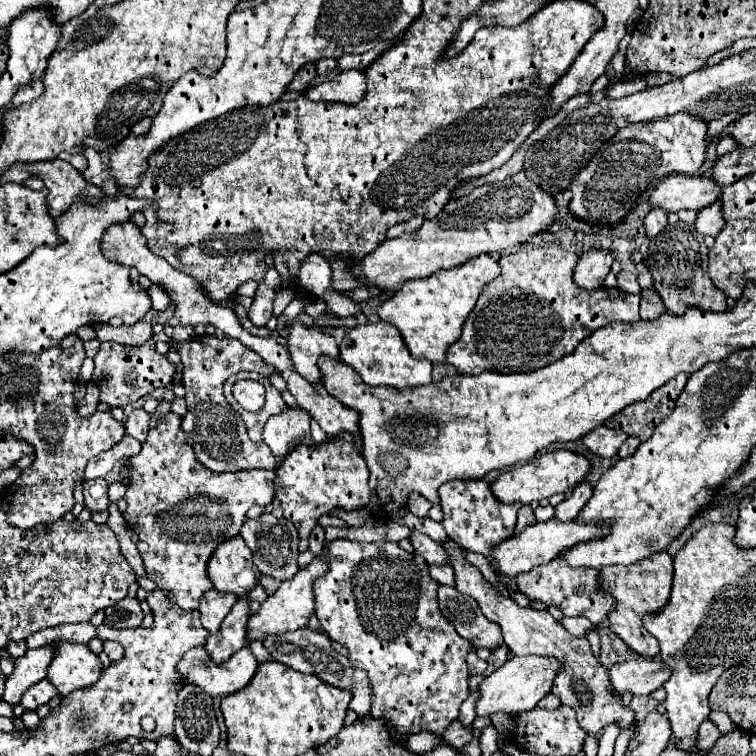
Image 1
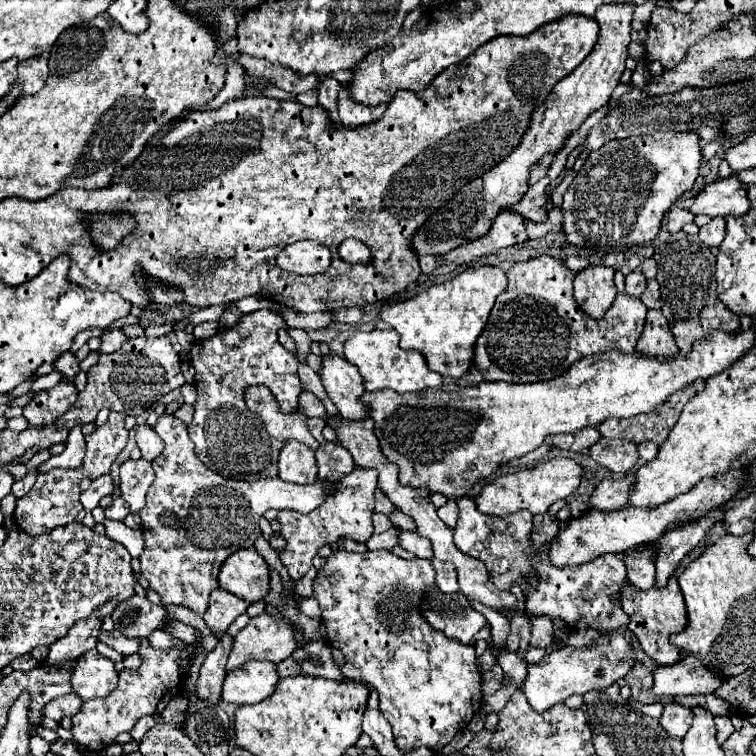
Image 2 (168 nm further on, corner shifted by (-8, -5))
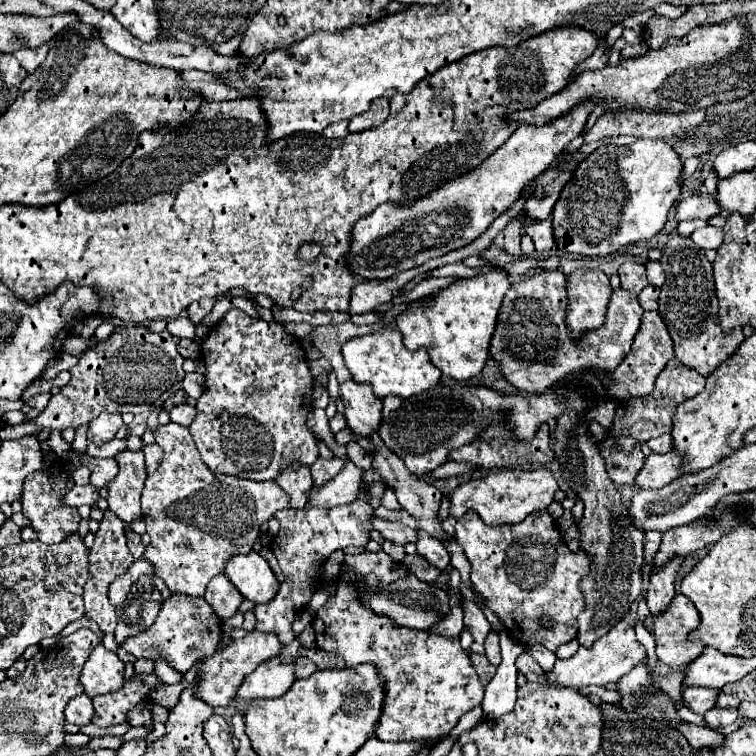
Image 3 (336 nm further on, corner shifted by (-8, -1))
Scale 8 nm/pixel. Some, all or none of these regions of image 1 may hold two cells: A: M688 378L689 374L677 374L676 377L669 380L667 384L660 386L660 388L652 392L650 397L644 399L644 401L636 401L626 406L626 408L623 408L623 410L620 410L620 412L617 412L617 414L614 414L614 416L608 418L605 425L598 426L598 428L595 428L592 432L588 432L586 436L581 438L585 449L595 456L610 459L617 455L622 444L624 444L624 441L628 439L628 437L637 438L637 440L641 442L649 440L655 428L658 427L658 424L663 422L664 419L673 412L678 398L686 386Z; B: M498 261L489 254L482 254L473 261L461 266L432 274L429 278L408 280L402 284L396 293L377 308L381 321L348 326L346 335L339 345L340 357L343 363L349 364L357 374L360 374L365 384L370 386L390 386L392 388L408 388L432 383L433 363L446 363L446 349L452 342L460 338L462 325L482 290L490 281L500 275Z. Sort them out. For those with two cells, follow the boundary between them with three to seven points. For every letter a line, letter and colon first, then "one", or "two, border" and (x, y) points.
A: two, border (604, 425), (618, 428), (629, 436)
B: two, border (381, 321), (387, 321), (397, 329), (411, 355), (433, 362)

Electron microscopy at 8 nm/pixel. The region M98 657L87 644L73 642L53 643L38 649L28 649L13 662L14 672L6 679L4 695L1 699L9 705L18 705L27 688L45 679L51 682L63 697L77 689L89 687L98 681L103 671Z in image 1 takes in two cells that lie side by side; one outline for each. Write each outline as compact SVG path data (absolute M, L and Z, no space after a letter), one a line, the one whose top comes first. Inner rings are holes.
M57 643L46 679L63 697L80 688L89 687L100 678L103 666L87 644Z
M53 643L38 649L28 649L21 657L17 657L13 662L14 672L6 679L1 699L9 705L18 705L27 688L45 680L56 646L57 643Z

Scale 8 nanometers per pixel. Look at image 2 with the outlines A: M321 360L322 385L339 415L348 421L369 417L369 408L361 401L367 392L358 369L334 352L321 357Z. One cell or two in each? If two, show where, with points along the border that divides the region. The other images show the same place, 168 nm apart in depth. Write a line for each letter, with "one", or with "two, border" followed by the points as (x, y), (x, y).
A: one

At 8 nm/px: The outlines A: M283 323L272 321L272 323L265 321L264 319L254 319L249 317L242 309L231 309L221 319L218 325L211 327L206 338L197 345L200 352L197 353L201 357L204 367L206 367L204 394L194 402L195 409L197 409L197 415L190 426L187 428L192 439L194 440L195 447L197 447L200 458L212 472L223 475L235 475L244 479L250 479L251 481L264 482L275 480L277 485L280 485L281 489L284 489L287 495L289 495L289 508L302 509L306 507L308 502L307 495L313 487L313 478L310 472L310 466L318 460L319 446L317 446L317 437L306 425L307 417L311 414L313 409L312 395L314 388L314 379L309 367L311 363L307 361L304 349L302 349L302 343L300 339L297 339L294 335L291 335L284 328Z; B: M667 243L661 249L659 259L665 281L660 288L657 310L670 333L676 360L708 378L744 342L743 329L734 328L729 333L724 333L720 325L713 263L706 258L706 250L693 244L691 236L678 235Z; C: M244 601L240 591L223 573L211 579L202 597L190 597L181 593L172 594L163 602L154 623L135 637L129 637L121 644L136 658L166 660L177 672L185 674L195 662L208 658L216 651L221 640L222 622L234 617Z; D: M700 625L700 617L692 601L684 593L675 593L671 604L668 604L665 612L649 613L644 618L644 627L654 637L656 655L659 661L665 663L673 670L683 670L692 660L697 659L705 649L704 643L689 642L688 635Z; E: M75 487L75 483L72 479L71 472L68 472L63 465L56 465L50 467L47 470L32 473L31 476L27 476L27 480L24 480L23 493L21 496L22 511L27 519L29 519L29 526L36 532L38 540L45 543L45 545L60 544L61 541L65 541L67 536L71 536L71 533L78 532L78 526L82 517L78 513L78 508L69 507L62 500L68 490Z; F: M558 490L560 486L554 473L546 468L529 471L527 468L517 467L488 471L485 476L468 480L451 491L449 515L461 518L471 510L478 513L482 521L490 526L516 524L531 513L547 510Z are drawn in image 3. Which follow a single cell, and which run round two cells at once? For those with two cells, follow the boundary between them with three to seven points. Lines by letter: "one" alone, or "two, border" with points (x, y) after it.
A: two, border (309, 466), (294, 459), (275, 480)
B: one
C: two, border (203, 595), (203, 598), (221, 622)
D: one
E: one
F: one

